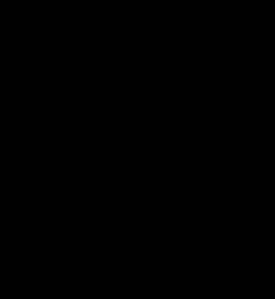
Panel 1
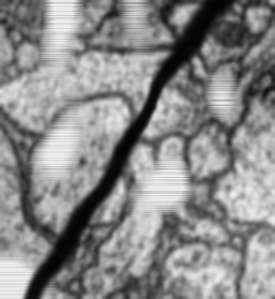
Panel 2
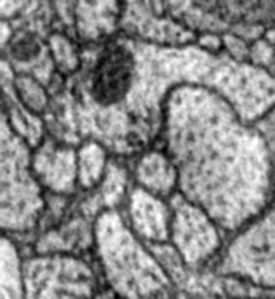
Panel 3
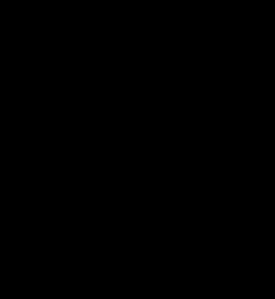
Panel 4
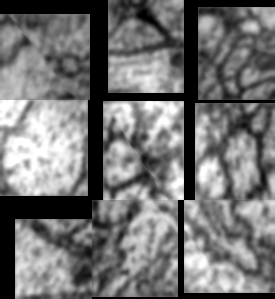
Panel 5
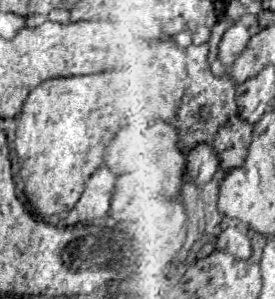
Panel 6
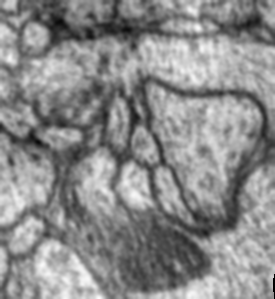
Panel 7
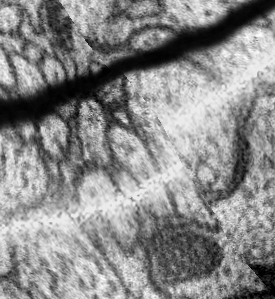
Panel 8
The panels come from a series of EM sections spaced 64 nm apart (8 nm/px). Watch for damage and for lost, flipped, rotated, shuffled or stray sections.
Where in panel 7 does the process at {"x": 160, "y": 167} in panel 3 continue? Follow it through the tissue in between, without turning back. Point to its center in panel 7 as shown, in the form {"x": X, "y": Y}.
{"x": 145, "y": 149}

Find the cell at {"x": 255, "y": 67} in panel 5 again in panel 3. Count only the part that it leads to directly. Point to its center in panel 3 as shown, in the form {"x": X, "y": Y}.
{"x": 27, "y": 55}

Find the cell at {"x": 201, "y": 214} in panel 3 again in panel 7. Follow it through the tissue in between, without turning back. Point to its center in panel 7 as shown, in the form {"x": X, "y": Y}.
{"x": 172, "y": 202}

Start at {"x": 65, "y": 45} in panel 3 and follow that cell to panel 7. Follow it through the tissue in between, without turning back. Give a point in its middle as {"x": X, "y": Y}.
{"x": 35, "y": 39}

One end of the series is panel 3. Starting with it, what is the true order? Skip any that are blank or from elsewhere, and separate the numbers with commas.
3, 2, 5, 6, 8, 7

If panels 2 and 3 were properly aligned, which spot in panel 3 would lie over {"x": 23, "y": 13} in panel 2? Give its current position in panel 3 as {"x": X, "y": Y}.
{"x": 263, "y": 6}

